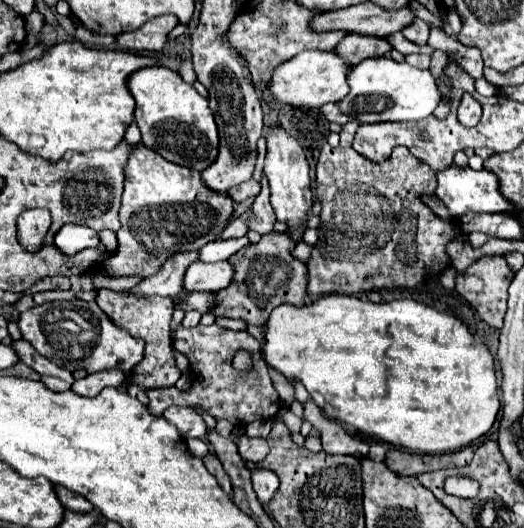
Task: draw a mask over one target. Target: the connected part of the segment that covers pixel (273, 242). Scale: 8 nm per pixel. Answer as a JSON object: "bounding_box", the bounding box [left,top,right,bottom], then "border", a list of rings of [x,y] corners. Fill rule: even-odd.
{"bounding_box":[208,233,308,325],"border":[[[268,233],[258,243],[250,243],[234,253],[228,261],[234,263],[234,283],[226,291],[216,291],[214,307],[208,311],[214,317],[242,319],[246,323],[264,325],[270,311],[282,303],[292,303],[296,307],[304,305],[308,295],[308,267],[294,259],[290,251],[296,243],[286,233]]]}

